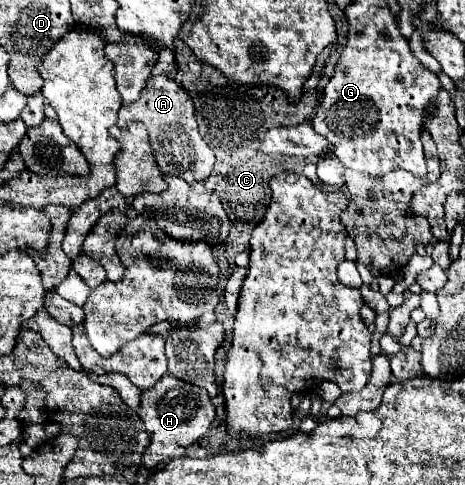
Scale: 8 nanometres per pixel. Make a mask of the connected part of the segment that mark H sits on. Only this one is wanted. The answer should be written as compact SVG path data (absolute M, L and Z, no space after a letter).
M164 374L150 390L142 392L142 404L140 404L138 416L142 418L150 434L150 444L146 452L142 454L144 466L156 468L160 462L172 458L174 448L178 446L186 448L198 442L200 438L204 438L210 424L214 422L214 406L206 390L186 384L184 380L178 380L176 376Z

